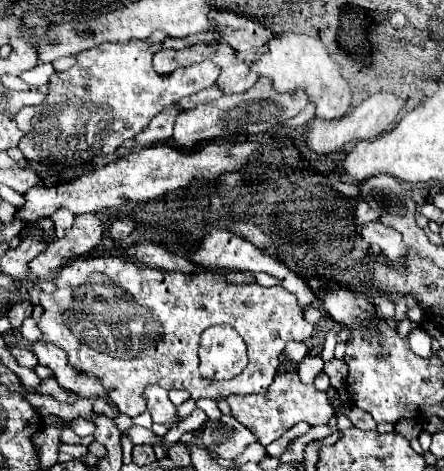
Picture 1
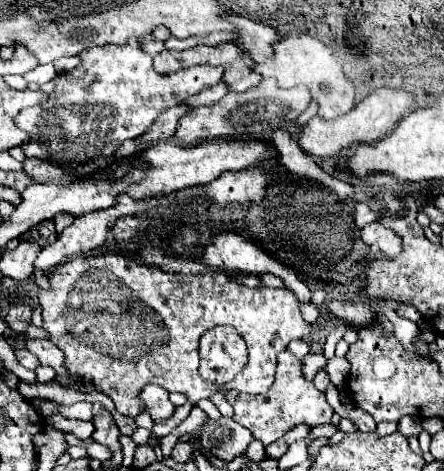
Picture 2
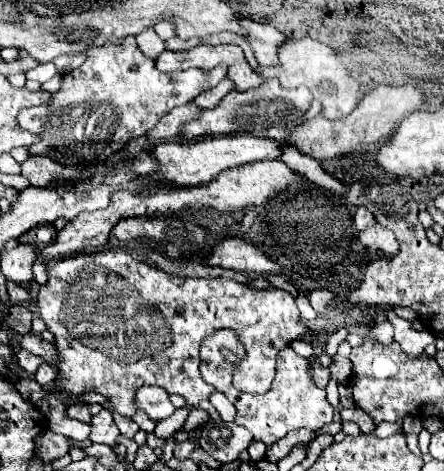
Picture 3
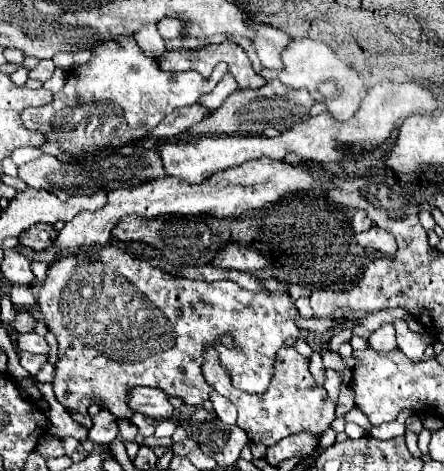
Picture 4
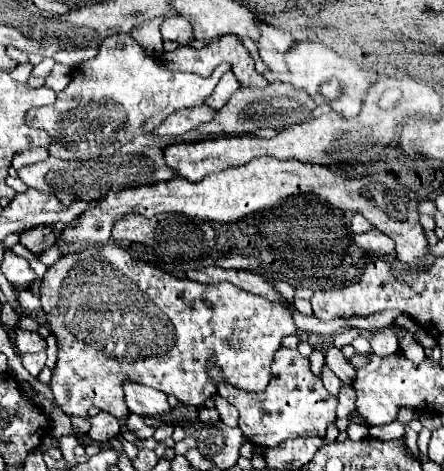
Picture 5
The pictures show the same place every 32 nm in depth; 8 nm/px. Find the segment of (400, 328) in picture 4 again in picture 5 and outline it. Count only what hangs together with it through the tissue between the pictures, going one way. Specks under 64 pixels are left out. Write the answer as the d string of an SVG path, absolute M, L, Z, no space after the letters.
M408 334L402 342L400 342L400 348L404 350L404 356L408 360L412 360L414 364L422 364L426 360L426 354L424 354L424 348L420 344L414 344L414 334Z

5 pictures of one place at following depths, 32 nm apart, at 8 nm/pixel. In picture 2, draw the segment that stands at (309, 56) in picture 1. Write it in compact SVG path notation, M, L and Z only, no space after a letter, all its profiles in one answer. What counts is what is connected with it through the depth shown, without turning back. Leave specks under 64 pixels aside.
M284 36L284 40L276 44L274 58L264 64L256 64L254 70L262 76L274 76L280 88L294 88L300 84L308 86L312 98L320 104L318 116L322 118L338 118L356 106L354 82L344 74L342 64L334 58L332 50L312 36Z

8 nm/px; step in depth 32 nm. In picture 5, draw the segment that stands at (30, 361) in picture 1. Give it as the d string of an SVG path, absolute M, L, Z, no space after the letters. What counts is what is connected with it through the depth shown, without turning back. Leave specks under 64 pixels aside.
M46 352L32 354L32 356L22 356L22 364L24 364L24 368L26 368L32 376L38 376L38 374L42 372L44 362L46 362Z

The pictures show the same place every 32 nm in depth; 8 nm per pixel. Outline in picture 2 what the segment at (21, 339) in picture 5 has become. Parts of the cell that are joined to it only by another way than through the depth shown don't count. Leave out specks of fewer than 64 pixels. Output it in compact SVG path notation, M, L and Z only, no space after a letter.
M26 338L26 348L40 358L40 364L52 366L58 374L58 382L68 386L68 372L64 372L62 352L60 352L60 348L56 348L56 344L52 344L50 340L30 340L30 338Z

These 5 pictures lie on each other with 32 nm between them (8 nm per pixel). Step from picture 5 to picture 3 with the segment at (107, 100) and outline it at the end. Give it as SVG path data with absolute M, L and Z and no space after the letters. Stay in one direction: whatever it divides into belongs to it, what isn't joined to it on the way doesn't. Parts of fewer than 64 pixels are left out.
M132 36L122 40L122 44L104 44L104 46L90 48L86 62L80 68L66 72L66 76L62 78L62 88L56 94L52 94L52 100L44 106L24 108L18 120L24 130L36 132L46 138L48 144L46 150L56 154L58 162L68 166L82 166L88 162L100 162L110 154L122 150L128 140L148 134L148 130L156 126L160 116L168 114L176 106L190 104L198 94L214 88L224 76L226 76L226 64L218 64L208 74L200 72L198 68L168 72L168 74L158 72L154 60L140 52L136 38Z

